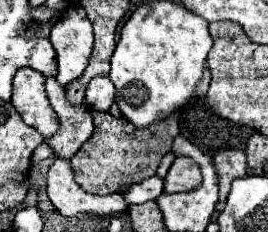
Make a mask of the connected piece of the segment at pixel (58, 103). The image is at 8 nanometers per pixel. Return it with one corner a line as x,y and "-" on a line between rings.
56,77
46,79
46,92
60,122
60,131
52,139
48,139
48,143
60,157
72,157
94,131
90,109
84,103
69,103
64,87
58,85

